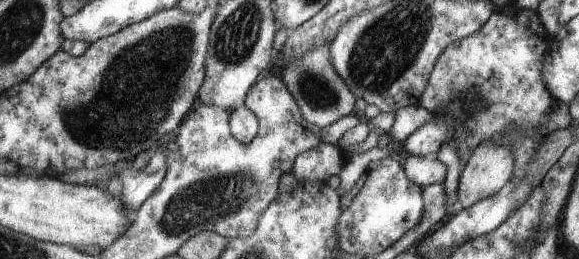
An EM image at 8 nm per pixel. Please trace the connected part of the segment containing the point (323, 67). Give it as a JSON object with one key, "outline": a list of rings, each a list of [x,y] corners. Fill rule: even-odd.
{"outline":[[[330,44],[315,47],[313,51],[305,53],[297,59],[297,62],[292,63],[279,74],[289,88],[289,92],[296,97],[305,120],[320,129],[355,111],[356,96],[331,64]]]}

